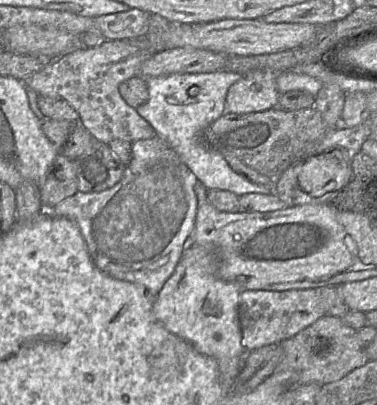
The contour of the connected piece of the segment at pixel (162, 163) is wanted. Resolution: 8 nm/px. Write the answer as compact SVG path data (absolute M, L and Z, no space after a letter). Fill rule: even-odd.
M223 69L211 73L170 74L145 79L148 100L136 111L153 127L156 135L131 143L131 160L125 166L121 180L107 190L88 193L78 191L52 207L45 207L46 214L65 217L77 224L93 263L103 273L144 287L155 300L173 274L185 243L195 230L198 210L196 181L207 190L230 191L239 197L248 193L275 193L273 184L250 182L236 173L219 152L201 143L203 130L224 114L228 89L239 78L238 74Z

